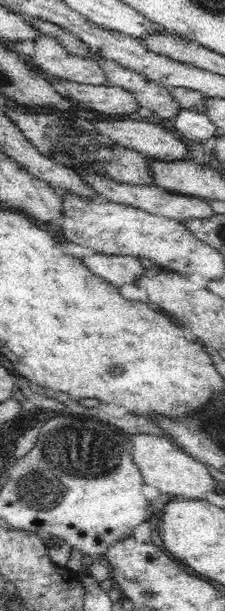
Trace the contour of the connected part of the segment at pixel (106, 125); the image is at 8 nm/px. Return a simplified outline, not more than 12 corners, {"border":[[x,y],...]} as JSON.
{"border":[[97,120],[113,142],[147,158],[194,158],[182,139],[162,125]]}

